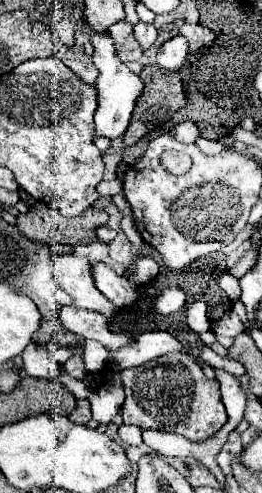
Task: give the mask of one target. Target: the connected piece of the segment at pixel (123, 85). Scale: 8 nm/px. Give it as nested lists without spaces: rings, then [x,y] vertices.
[[[87,29],[87,33],[89,33],[91,43],[95,47],[93,63],[99,69],[99,77],[97,77],[97,83],[95,83],[97,93],[99,93],[99,99],[97,99],[99,107],[95,111],[95,131],[101,137],[115,139],[115,137],[121,137],[127,131],[127,125],[129,125],[135,101],[137,101],[137,97],[143,91],[143,81],[117,59],[115,47],[113,47],[113,39],[109,37],[109,33],[99,35],[99,33],[93,33],[89,29]]]

